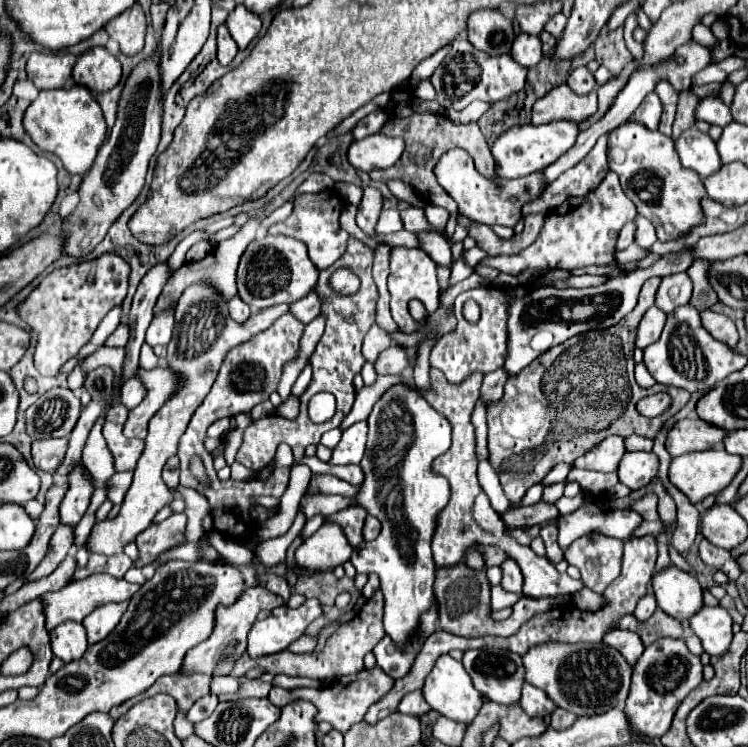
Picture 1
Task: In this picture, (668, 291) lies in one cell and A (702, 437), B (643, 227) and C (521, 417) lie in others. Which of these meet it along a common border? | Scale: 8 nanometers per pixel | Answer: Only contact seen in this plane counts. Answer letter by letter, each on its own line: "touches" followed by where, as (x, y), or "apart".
A: apart
B: apart
C: touches (657, 290)

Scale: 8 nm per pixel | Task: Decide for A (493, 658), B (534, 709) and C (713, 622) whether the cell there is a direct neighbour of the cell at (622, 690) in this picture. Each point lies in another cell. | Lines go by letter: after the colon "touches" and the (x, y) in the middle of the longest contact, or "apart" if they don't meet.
A: touches (524, 668)
B: touches (543, 690)
C: apart

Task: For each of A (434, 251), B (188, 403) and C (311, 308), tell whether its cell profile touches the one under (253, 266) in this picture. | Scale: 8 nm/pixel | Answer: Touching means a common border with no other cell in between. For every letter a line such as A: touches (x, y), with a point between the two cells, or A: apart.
A: apart
B: touches (271, 306)
C: touches (302, 297)

